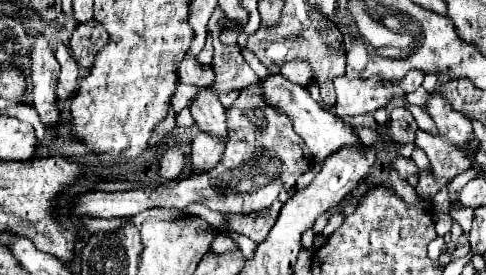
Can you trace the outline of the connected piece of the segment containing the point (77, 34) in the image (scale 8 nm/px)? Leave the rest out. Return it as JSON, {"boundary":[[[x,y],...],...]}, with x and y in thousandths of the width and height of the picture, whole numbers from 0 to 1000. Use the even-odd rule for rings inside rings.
{"boundary":[[[195,69],[179,84],[163,84],[150,113],[150,135],[142,149],[142,185],[163,244],[187,251],[195,229],[200,193],[224,156],[224,120],[212,105],[212,91]]]}

